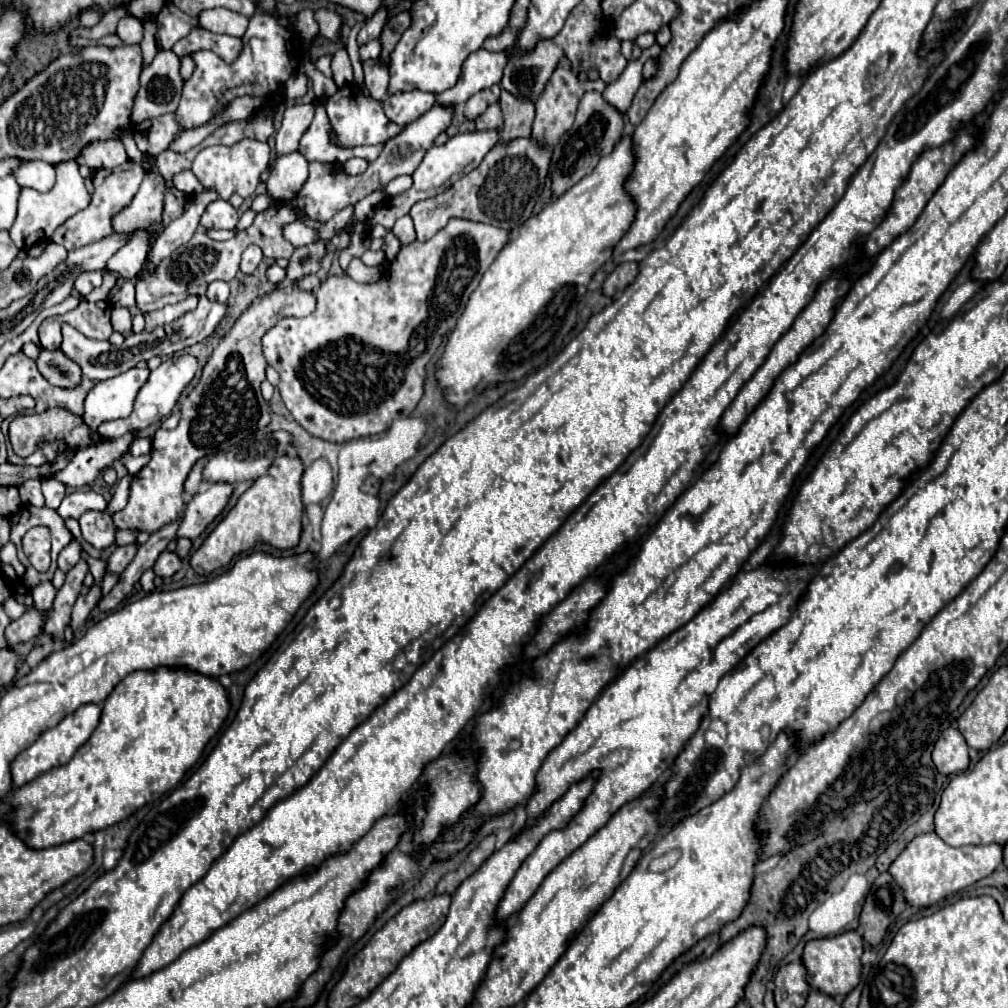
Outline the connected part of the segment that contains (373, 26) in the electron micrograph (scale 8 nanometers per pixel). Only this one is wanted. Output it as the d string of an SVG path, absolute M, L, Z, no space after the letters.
M380 8L372 18L366 20L364 26L362 26L362 28L360 28L360 32L358 32L358 44L360 44L360 46L380 36L382 26L384 26L384 22L386 22L384 14L386 14L386 10L384 10L384 8Z

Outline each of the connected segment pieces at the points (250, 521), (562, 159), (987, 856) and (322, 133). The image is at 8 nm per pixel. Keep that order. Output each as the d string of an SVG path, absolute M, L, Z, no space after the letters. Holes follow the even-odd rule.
M282 456L268 470L272 474L260 476L236 502L236 506L222 518L222 522L208 534L204 544L192 554L190 566L196 574L206 576L208 570L226 568L236 554L252 550L256 544L264 542L280 550L290 550L300 540L302 526L302 496L300 496L300 480L304 474L304 464L300 458ZM276 472L276 474L274 474Z
M586 92L584 94L584 98L580 100L576 120L574 120L574 128L570 128L560 138L560 142L554 146L552 168L550 168L552 198L558 198L568 188L572 188L578 180L588 176L596 168L600 158L606 156L608 152L612 152L614 144L622 136L622 126L624 126L622 124L622 114L616 112L616 108L612 108L608 102L604 102L600 92Z
M928 832L922 836L916 836L906 850L892 862L888 872L894 876L894 880L904 888L904 896L910 906L932 906L938 904L942 898L964 890L966 886L990 876L1004 858L1004 846L1002 844L988 844L988 846L960 846L954 848L946 844L936 832Z
M316 102L316 114L310 124L310 128L304 132L300 140L298 152L308 160L308 162L322 162L332 168L332 172L340 170L348 158L364 158L368 162L376 160L376 156L382 152L384 144L376 146L360 146L360 148L334 148L328 136L328 116L324 110L322 102Z

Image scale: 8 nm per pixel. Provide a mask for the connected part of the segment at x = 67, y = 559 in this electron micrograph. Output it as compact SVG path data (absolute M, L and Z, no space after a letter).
M72 540L58 556L58 568L68 572L70 568L74 568L80 562L80 554L82 554L82 544L78 540Z

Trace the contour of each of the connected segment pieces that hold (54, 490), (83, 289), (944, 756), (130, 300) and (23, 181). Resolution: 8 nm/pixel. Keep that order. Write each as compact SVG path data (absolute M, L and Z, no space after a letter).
M52 478L52 480L42 482L42 492L44 492L44 498L46 498L46 506L56 510L66 496L66 486L62 482L58 482L56 478Z
M82 272L76 278L74 288L80 292L80 296L86 296L86 294L90 294L100 284L102 284L102 272Z
M954 728L944 730L932 750L932 760L934 758L936 758L938 772L944 776L968 770L968 762L970 762L968 760L968 746L966 746L962 734Z
M125 279L122 287L111 299L116 307L130 308L135 305L135 283L132 279Z
M24 162L20 164L12 176L20 184L20 188L34 188L38 192L48 192L54 186L54 166L48 162Z

